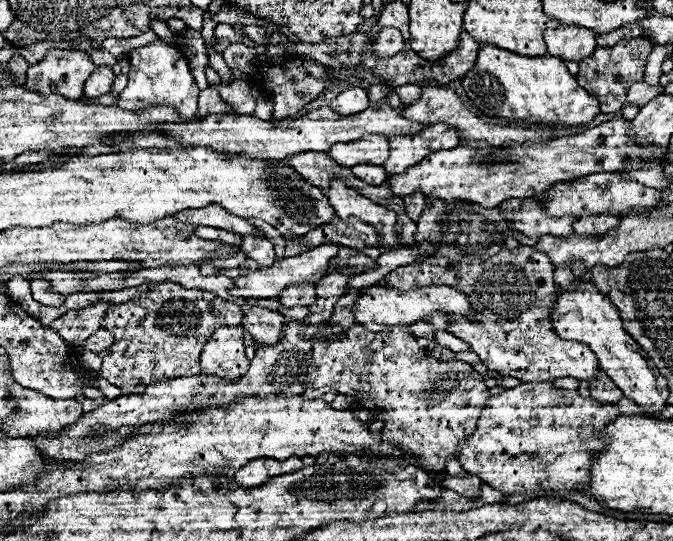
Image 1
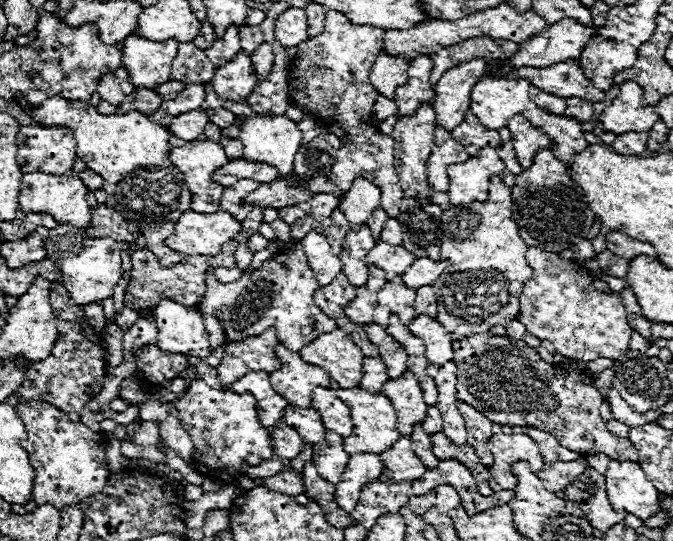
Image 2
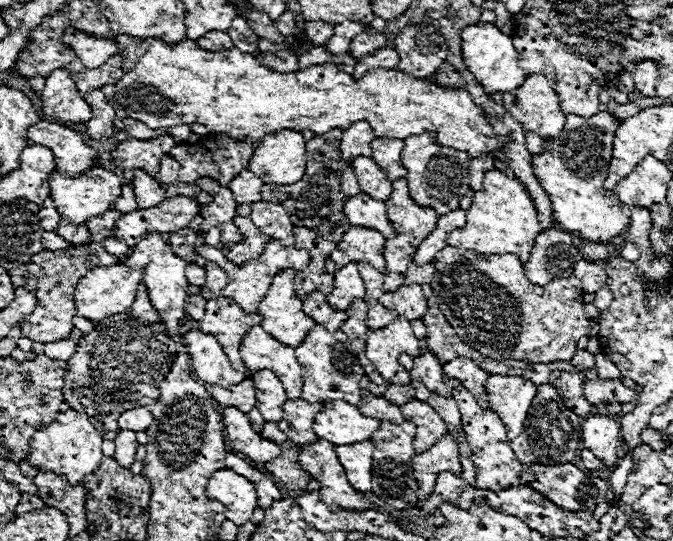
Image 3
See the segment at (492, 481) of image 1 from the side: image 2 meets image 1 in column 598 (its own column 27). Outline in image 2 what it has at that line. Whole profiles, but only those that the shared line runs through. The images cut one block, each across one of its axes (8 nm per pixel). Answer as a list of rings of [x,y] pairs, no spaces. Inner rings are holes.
[[[20,402],[16,414],[22,416],[28,432],[24,448],[36,470],[32,500],[37,505],[52,504],[62,510],[68,504],[80,504],[108,484],[110,470],[104,454],[108,440],[104,434],[96,434],[84,424],[74,424],[64,412],[48,402]]]

